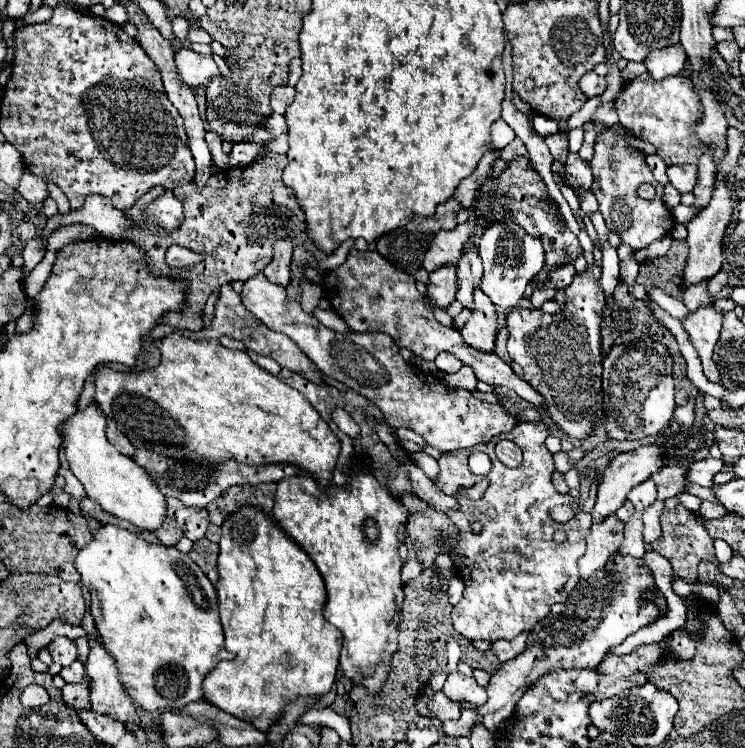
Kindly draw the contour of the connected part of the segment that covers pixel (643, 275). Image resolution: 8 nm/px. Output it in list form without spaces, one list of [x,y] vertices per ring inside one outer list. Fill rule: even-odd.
[[[672,240],[670,250],[654,260],[640,264],[638,284],[658,286],[674,298],[682,298],[682,268],[688,256],[686,240]]]

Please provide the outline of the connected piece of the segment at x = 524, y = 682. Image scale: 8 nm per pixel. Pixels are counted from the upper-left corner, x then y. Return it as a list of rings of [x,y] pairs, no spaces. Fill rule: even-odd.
[[[622,554],[610,556],[602,572],[590,576],[586,584],[578,584],[564,604],[554,604],[550,616],[536,624],[528,634],[526,650],[522,654],[502,662],[496,672],[490,674],[490,682],[486,686],[488,702],[480,706],[484,726],[490,732],[496,732],[496,728],[514,714],[514,706],[522,692],[540,676],[560,668],[596,668],[612,646],[622,644],[638,628],[654,622],[660,612],[648,602],[650,596],[646,590],[652,584],[654,580],[644,560]]]

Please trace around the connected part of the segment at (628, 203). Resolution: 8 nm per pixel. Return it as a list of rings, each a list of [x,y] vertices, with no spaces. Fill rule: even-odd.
[[[614,124],[608,132],[604,132],[596,140],[594,158],[590,160],[590,168],[594,174],[592,192],[598,198],[600,212],[606,220],[606,226],[620,236],[622,244],[628,244],[632,250],[640,250],[668,236],[674,230],[674,216],[662,200],[664,186],[654,180],[648,164],[644,162],[644,154],[626,144],[624,134],[626,134],[626,128],[622,128],[620,124]],[[644,182],[656,188],[656,196],[652,200],[644,200],[638,196],[638,186]]]

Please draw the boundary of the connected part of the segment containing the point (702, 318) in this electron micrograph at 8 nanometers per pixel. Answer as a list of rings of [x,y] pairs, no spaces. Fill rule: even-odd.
[[[710,304],[710,306],[700,307],[695,312],[690,312],[682,320],[682,326],[688,332],[692,346],[698,350],[704,374],[710,382],[720,380],[720,374],[712,360],[712,348],[718,342],[718,332],[722,328],[722,316],[724,316],[724,312],[716,310]]]

